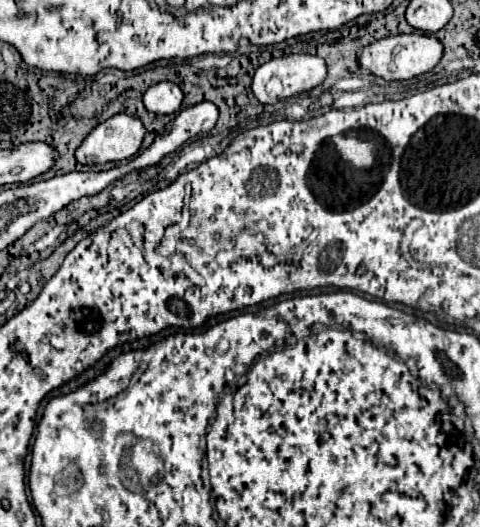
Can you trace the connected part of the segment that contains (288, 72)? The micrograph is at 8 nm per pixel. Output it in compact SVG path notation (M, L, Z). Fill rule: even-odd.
M285 55L285 57L271 59L271 61L263 63L253 75L251 89L253 89L253 95L261 103L277 103L281 99L287 99L291 95L297 95L297 93L303 93L303 91L309 91L309 89L321 85L325 75L327 75L325 61L321 57L315 57L315 55ZM273 81L279 83L277 89L273 87Z

